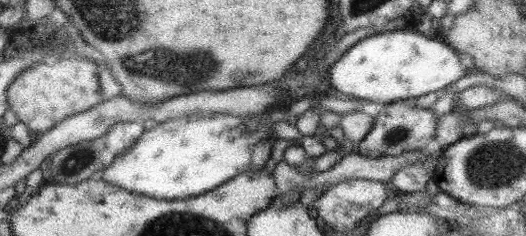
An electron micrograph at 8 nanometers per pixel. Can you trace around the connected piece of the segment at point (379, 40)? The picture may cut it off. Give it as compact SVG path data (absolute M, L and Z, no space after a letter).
M425 29L422 31L385 31L379 35L371 35L355 43L335 65L329 67L329 83L336 91L340 91L347 97L367 99L384 105L409 98L417 98L430 91L438 92L447 85L457 81L461 77L471 73L461 65L459 52L449 46L443 37L429 38L425 36Z

